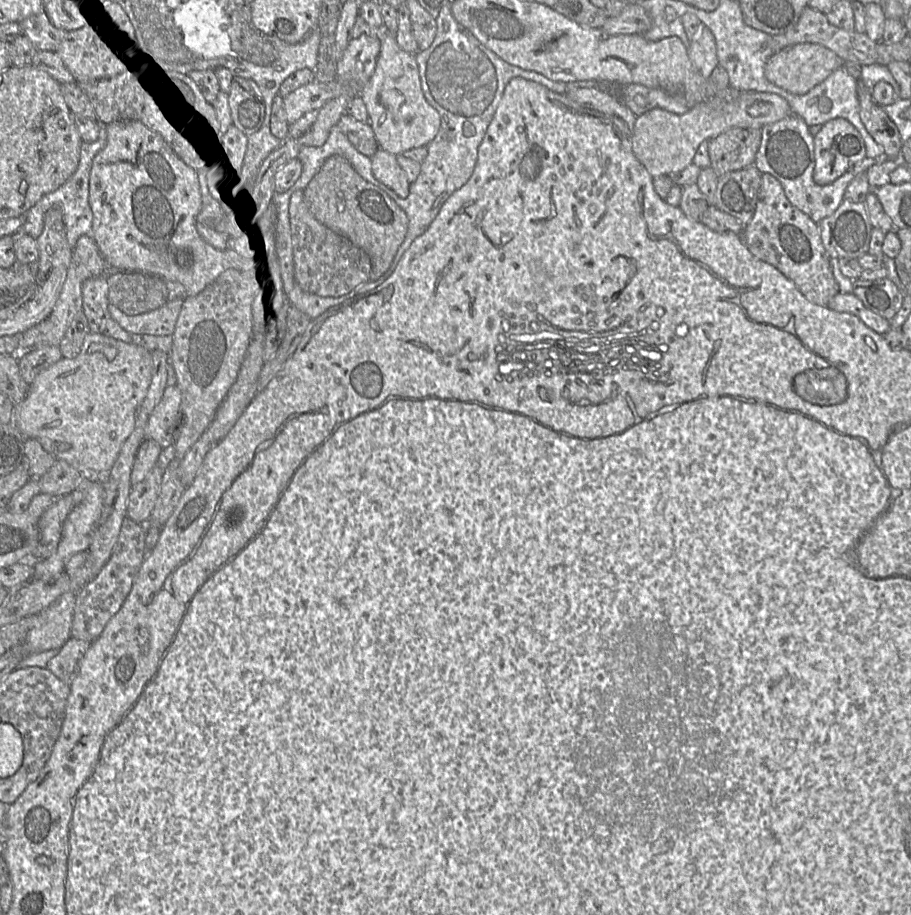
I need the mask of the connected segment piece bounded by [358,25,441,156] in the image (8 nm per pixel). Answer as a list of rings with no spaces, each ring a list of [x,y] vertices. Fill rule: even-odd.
[[[383,25],[375,34],[380,35],[381,51],[372,76],[358,95],[366,106],[368,123],[380,149],[400,156],[410,149],[427,146],[439,131],[441,117],[424,97],[416,54],[401,49],[395,35]]]

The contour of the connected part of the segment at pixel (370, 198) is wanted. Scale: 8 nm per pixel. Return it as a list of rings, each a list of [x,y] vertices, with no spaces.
[[[333,155],[323,163],[303,193],[309,211],[321,224],[368,254],[372,266],[370,281],[379,279],[391,266],[405,239],[406,213],[387,193],[363,179],[340,155]]]

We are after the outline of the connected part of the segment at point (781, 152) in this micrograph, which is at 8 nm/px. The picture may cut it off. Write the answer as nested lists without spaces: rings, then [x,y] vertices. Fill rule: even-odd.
[[[790,115],[778,122],[761,129],[761,144],[754,164],[763,174],[771,174],[782,185],[785,196],[790,203],[809,216],[815,223],[831,216],[844,200],[844,193],[849,183],[860,173],[870,167],[890,160],[885,153],[877,159],[864,158],[855,163],[846,173],[829,185],[820,186],[813,180],[814,140],[809,126],[797,115]]]

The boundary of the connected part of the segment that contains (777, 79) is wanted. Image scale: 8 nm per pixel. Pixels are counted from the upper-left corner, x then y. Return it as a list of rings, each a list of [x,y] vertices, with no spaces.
[[[801,43],[786,47],[772,55],[765,64],[764,75],[775,86],[794,94],[804,95],[824,81],[844,61],[828,48],[812,43]]]

